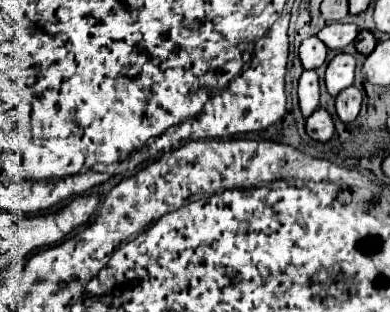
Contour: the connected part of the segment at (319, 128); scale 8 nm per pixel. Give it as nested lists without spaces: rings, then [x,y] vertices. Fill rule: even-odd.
[[[317,108],[317,110],[307,118],[307,134],[309,134],[313,140],[327,142],[327,140],[331,140],[333,132],[335,132],[333,120],[331,120],[331,116],[329,116],[327,110]]]

